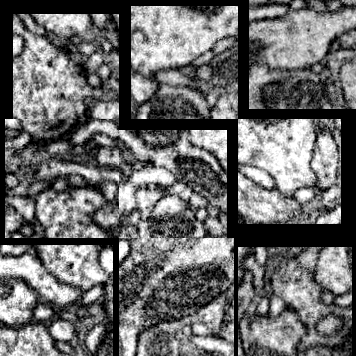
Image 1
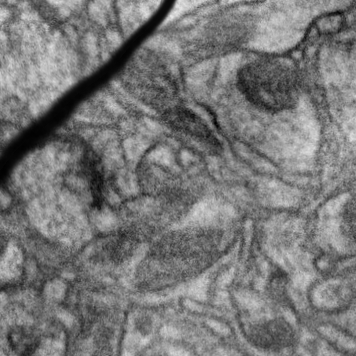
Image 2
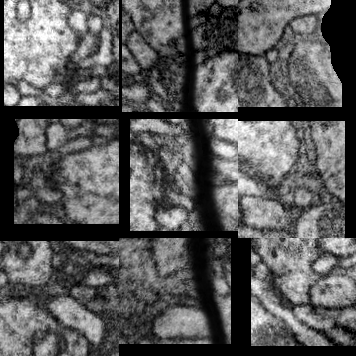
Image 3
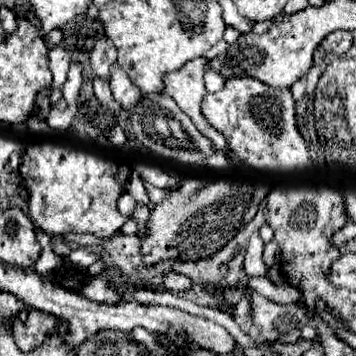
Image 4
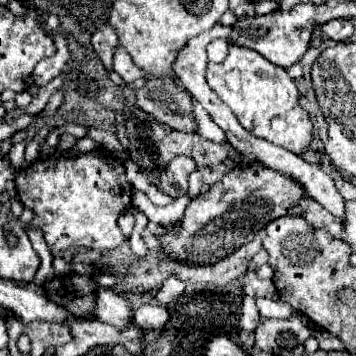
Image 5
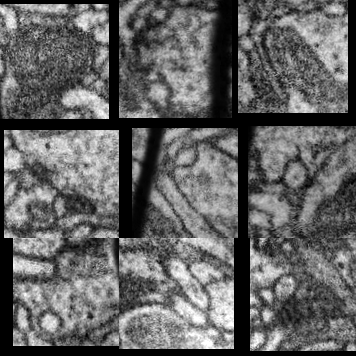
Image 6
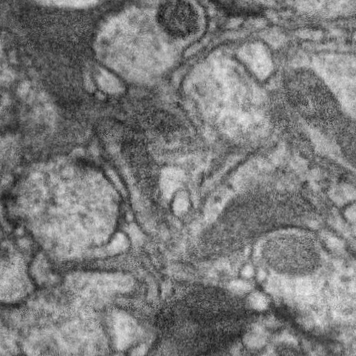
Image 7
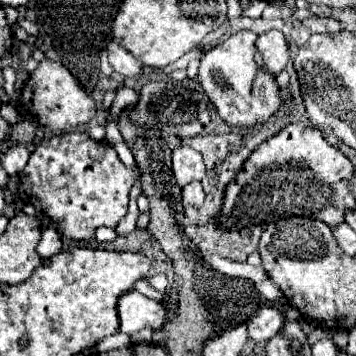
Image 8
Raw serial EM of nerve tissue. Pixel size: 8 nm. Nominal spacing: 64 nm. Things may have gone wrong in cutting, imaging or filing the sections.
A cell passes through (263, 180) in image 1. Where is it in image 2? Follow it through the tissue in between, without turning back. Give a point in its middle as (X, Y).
(245, 153)

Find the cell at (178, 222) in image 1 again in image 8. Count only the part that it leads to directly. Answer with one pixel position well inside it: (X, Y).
(188, 165)

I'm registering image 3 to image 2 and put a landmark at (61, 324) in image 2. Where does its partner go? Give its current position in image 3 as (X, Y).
(84, 330)

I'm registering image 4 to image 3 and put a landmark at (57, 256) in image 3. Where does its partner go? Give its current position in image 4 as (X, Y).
(41, 241)

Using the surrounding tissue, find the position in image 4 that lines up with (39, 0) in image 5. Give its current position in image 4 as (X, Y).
(37, 18)

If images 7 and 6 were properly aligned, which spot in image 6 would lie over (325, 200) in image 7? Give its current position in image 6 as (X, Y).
(190, 277)

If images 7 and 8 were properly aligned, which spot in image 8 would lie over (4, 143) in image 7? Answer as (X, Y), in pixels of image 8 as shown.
(19, 120)

